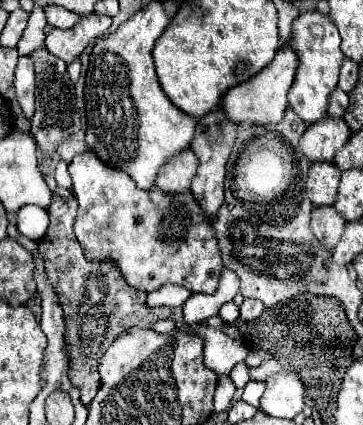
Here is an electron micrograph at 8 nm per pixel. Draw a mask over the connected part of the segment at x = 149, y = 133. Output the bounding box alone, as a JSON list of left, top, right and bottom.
[86,2,196,190]

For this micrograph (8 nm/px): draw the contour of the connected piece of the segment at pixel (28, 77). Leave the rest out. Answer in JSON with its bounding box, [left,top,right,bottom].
[14,56,34,122]

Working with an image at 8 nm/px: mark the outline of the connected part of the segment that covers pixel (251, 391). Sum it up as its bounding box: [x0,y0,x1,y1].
[242,380,264,408]

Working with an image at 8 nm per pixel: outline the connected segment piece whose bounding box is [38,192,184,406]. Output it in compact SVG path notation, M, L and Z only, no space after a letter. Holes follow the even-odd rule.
M72 192L70 198L60 198L52 196L52 204L48 208L50 214L50 226L44 238L38 242L40 252L46 262L46 274L50 284L54 286L60 306L64 310L64 320L66 320L66 346L64 352L68 354L70 368L68 376L74 388L80 390L80 400L84 406L92 402L100 388L100 372L98 372L98 362L112 344L124 330L132 326L142 326L146 328L152 326L156 320L172 318L180 328L184 328L182 320L182 308L148 308L146 306L146 294L130 288L120 270L114 264L92 264L86 260L82 254L82 248L74 236L72 224L76 216L76 196ZM152 322L152 324L150 324Z

